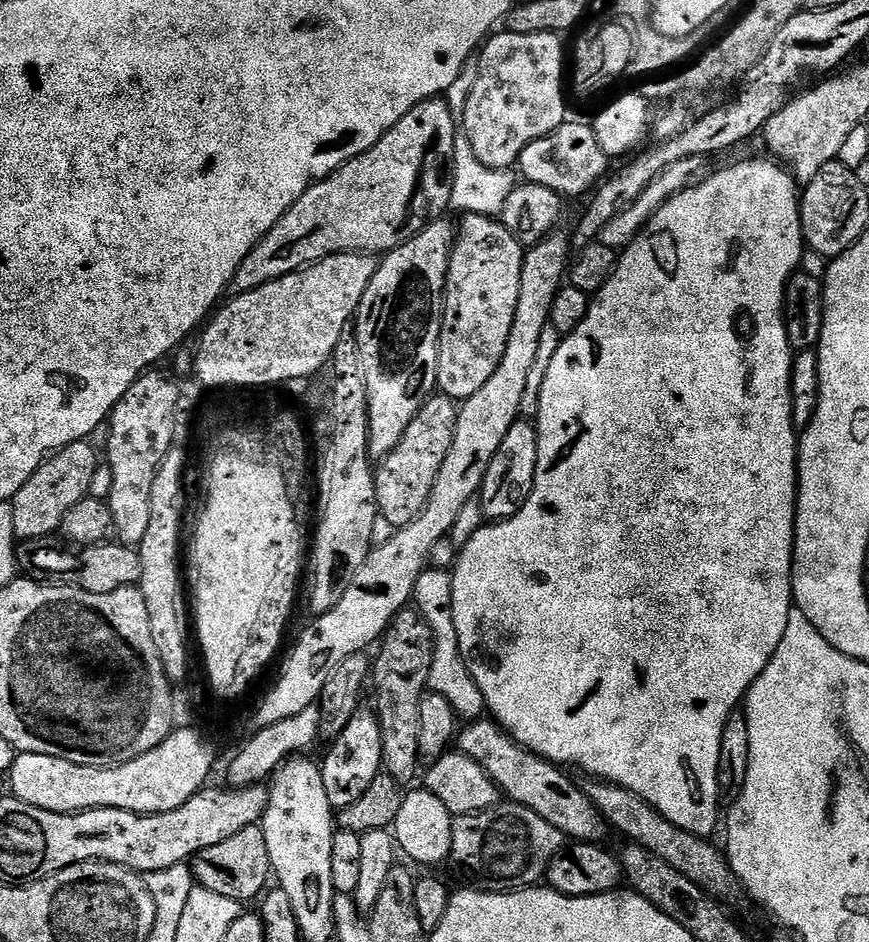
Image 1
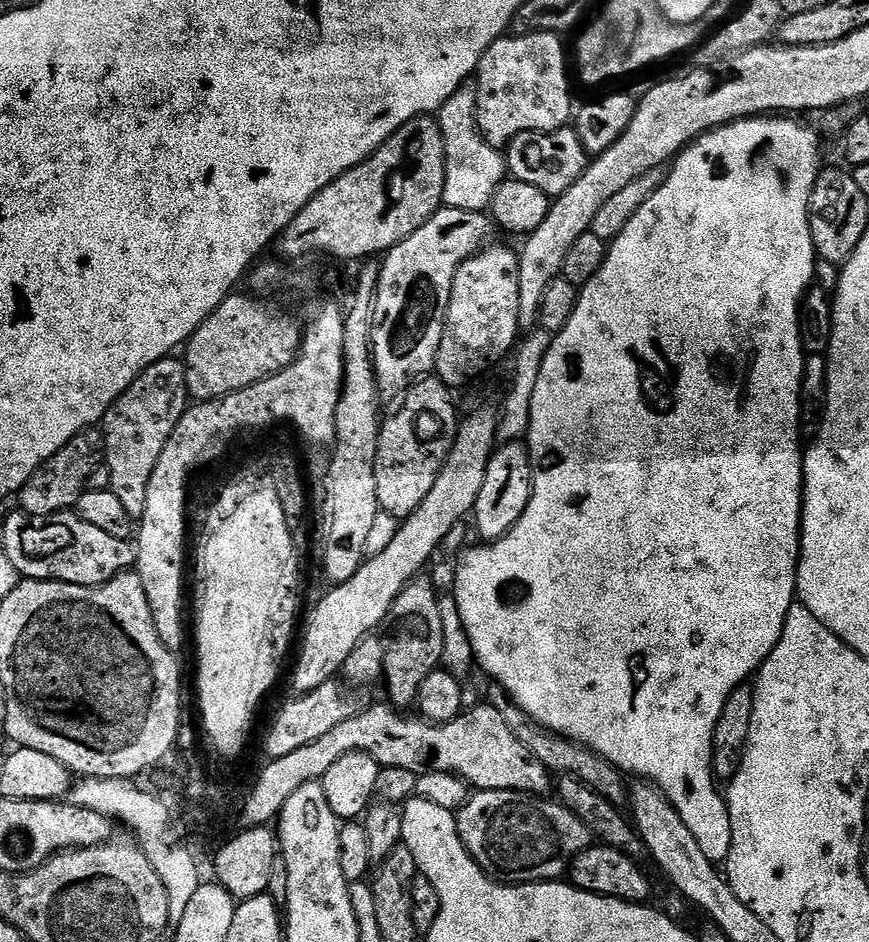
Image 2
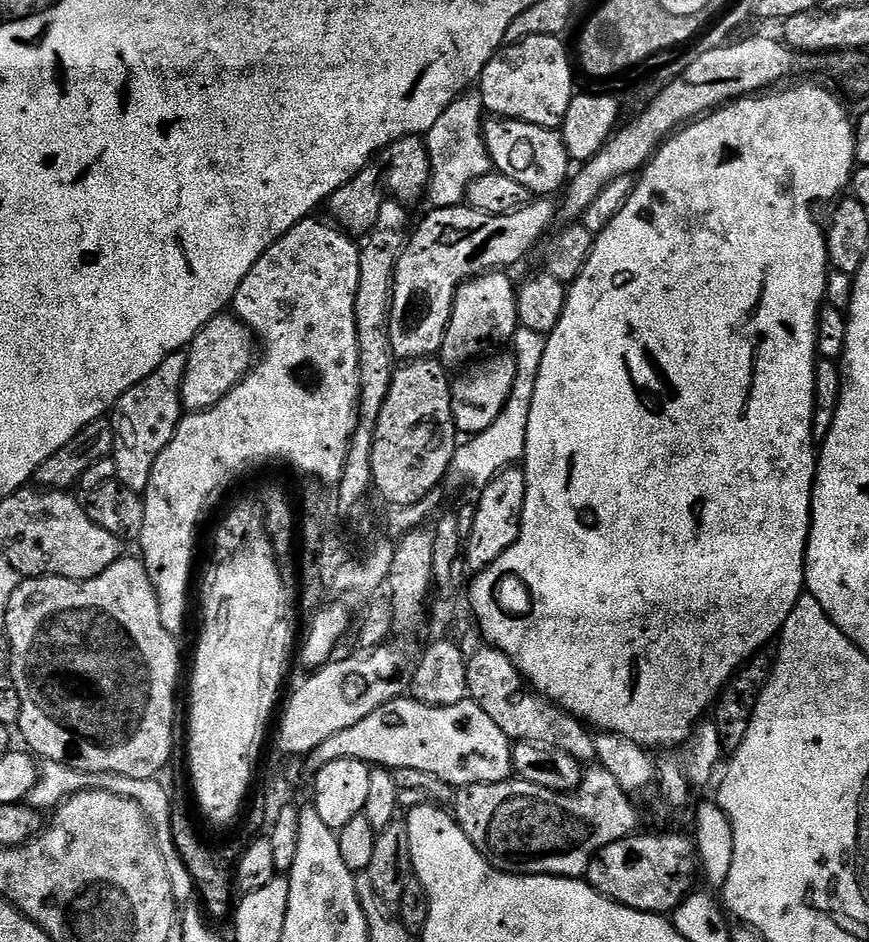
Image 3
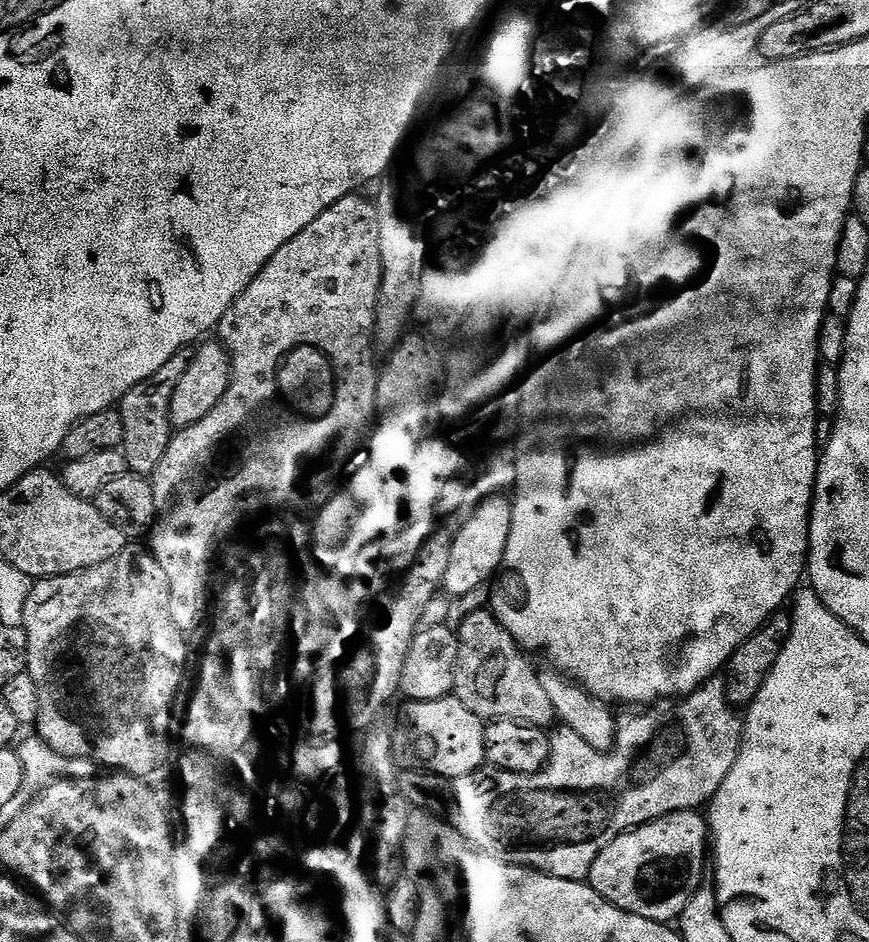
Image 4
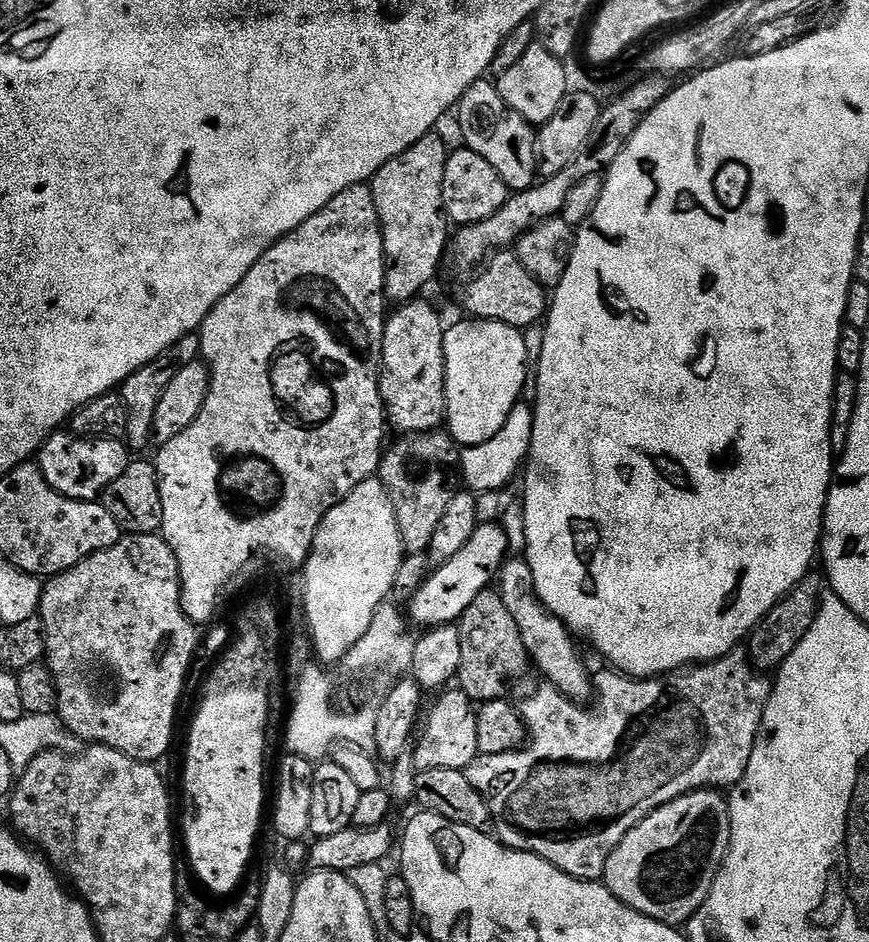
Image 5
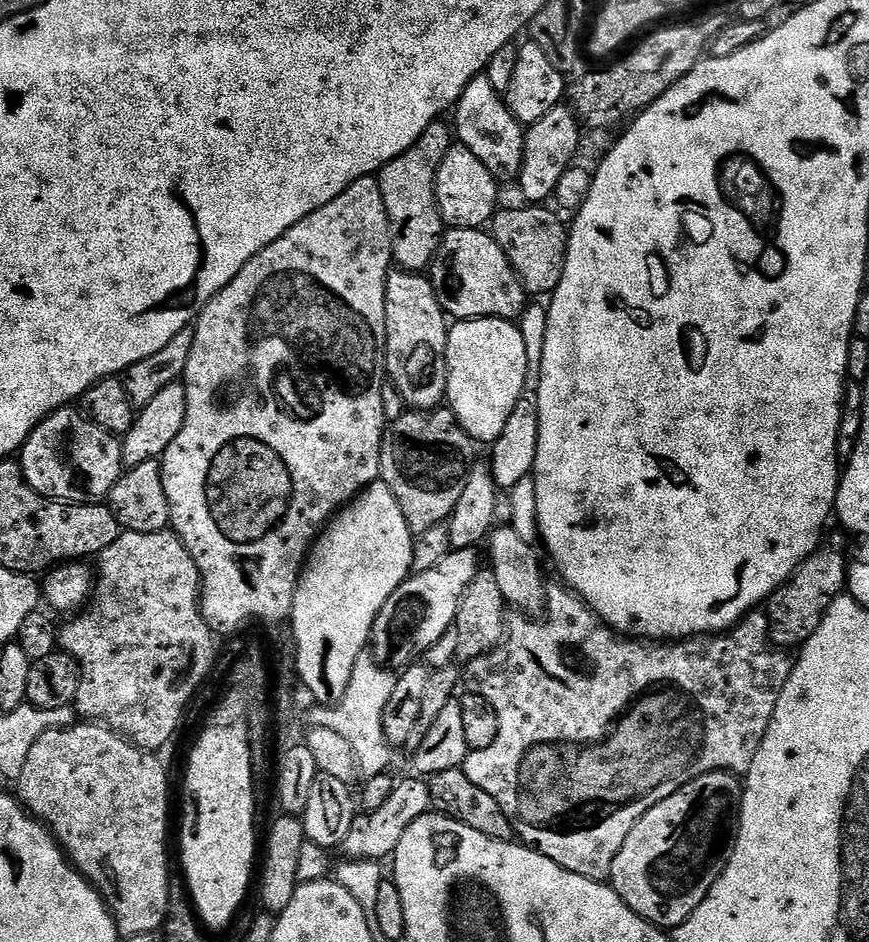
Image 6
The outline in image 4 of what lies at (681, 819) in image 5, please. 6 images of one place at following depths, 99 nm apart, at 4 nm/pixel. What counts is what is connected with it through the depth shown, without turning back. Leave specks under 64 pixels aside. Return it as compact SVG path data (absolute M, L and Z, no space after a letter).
M699 811L675 812L669 816L662 816L650 824L640 828L633 828L631 832L624 832L593 864L590 875L592 889L603 900L608 900L616 908L641 916L647 920L657 920L659 924L679 921L680 915L690 906L694 894L705 887L704 871L710 868L710 824L707 819L700 817Z

